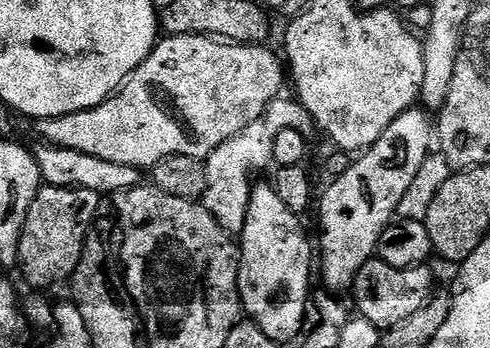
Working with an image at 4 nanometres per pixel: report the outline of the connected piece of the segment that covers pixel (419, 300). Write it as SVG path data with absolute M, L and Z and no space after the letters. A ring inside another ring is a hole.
M379 258L367 260L362 266L362 270L358 270L350 289L350 295L356 299L356 308L360 311L357 313L363 319L374 322L374 326L381 330L396 328L402 322L406 322L406 318L414 318L414 314L418 314L418 310L425 308L434 296L432 287L435 286L436 280L432 277L430 269L428 264L419 264L413 268L395 268L394 266L386 266L386 262L382 262Z

